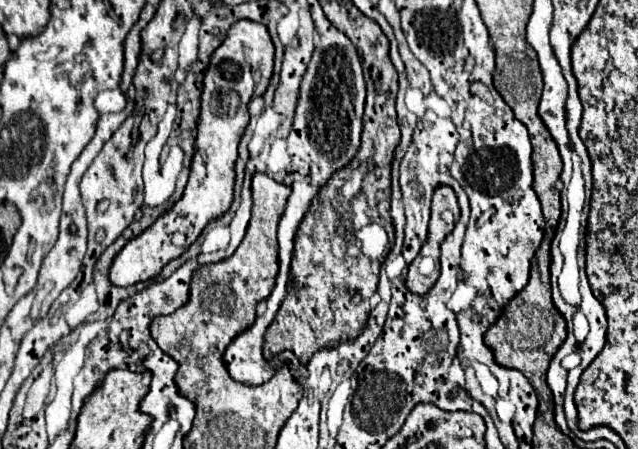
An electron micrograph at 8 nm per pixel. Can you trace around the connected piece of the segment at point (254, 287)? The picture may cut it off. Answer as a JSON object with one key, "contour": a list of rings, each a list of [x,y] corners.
{"contour":[[[255,174],[251,182],[253,190],[253,214],[247,228],[247,234],[241,242],[241,246],[235,250],[235,254],[227,260],[221,260],[217,264],[205,264],[199,270],[195,270],[191,286],[193,286],[193,306],[189,306],[189,346],[159,346],[165,354],[169,354],[173,360],[179,362],[179,370],[175,374],[175,382],[179,386],[179,392],[185,394],[191,402],[197,406],[197,416],[193,420],[193,426],[197,426],[197,418],[201,414],[233,414],[233,410],[249,410],[249,386],[235,382],[227,366],[223,362],[223,354],[233,342],[233,338],[241,332],[245,332],[249,326],[253,326],[257,318],[257,304],[273,292],[273,282],[277,278],[279,262],[277,262],[277,222],[281,220],[281,214],[285,212],[285,202],[289,198],[289,186],[275,182],[267,174]]]}

